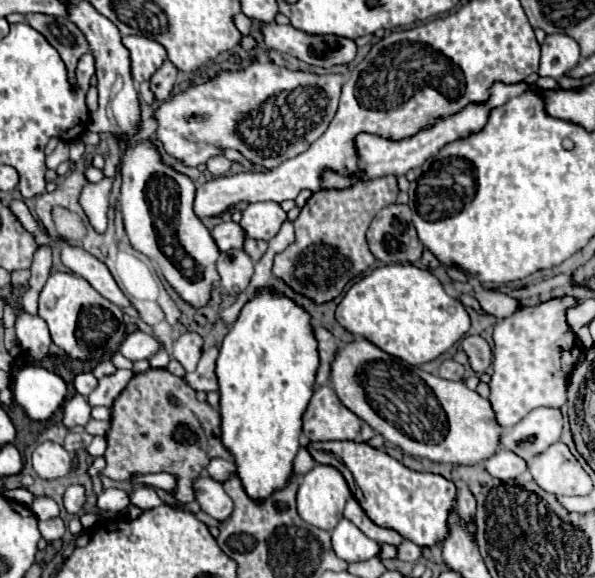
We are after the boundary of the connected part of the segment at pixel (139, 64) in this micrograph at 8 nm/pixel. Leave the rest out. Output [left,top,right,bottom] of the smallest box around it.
[122,36,166,84]

